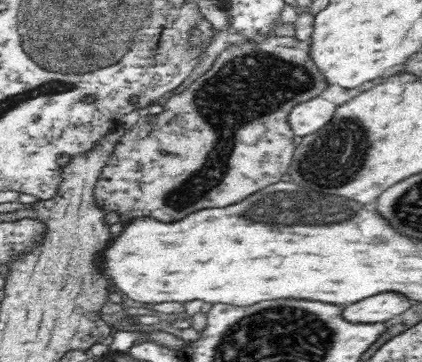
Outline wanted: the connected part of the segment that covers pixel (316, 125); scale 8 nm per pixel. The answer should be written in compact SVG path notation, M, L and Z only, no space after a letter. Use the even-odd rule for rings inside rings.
M318 96L294 106L288 113L287 121L294 135L304 137L318 132L330 122L335 109L334 103Z

